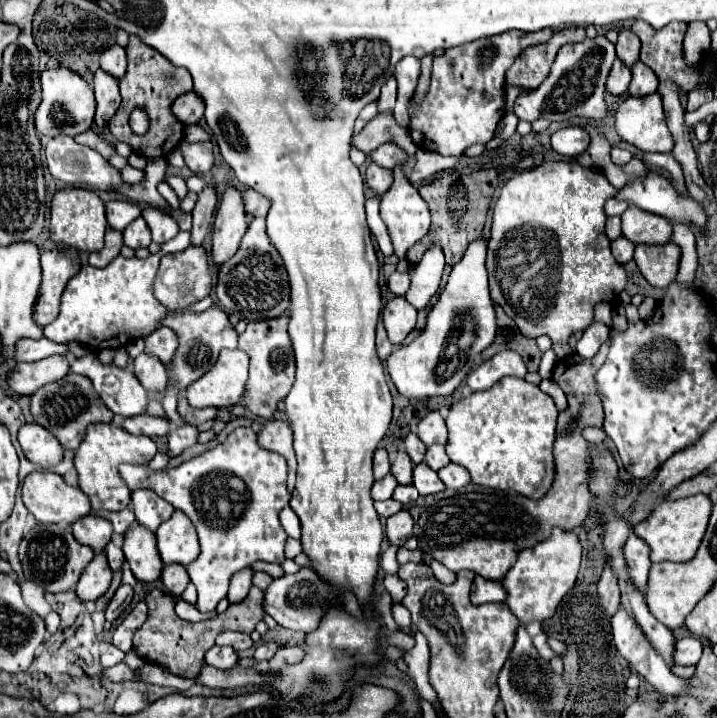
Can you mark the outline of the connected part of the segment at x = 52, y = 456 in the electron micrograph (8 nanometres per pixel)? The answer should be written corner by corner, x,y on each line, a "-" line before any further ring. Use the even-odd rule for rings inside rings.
24,424
18,432
18,442
24,456
40,468
52,468
62,460
62,444
40,424

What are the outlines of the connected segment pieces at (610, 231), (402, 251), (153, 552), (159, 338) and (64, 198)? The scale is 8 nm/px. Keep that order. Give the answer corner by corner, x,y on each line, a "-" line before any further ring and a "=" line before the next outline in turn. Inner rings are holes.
620,216
608,218
608,222
606,222
606,236
608,236
610,240
616,240
618,236
622,236
622,230
620,230
=
396,172
396,180
394,180
392,188
382,196
380,216
388,226
388,234
390,234
392,244
394,244
394,254
398,258
406,258
408,248
414,246
418,240
422,240
430,230
428,204
422,200
420,192
408,182
408,178
402,172
=
136,522
132,528
128,528
128,532
124,534
122,550
134,576
140,582
154,582
160,578
164,562
158,556
156,536
146,526
=
158,328
146,338
146,352
158,356
166,366
170,364
176,346
178,346
178,336
170,328
=
64,188
58,190
52,198
50,206
50,238
56,244
72,246
76,250
96,252
104,244
104,232
106,232
106,214
104,214
104,202
100,196
92,190
84,188

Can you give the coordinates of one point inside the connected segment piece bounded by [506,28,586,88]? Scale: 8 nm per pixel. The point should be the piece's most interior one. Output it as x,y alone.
532,67

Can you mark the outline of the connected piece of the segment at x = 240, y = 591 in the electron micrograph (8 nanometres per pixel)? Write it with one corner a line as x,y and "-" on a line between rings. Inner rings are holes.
246,568
246,570
240,570
232,576
230,580
230,590
228,590
228,600
230,602
242,602
252,586
252,570

